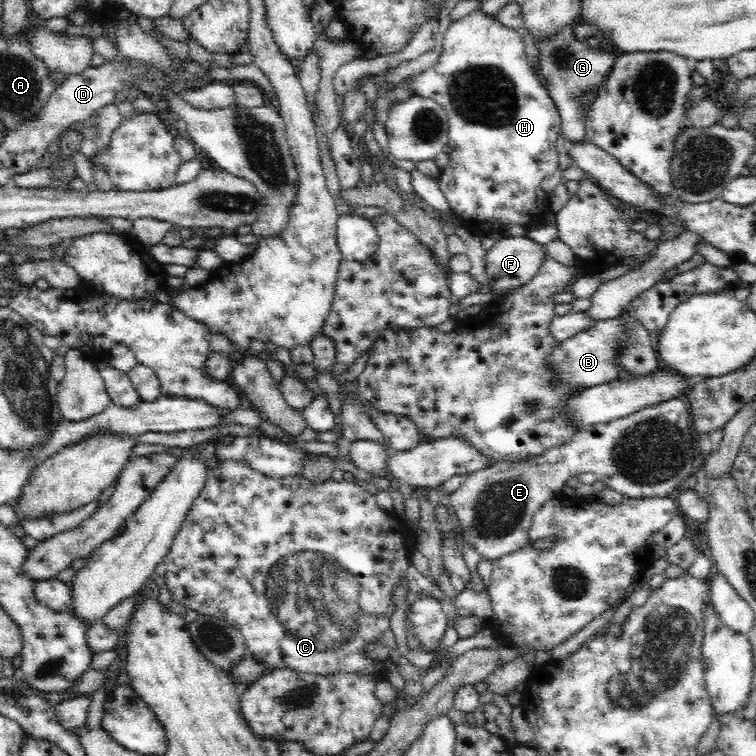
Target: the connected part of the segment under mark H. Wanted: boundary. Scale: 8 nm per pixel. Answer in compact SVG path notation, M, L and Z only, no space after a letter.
M477 10L469 12L460 19L452 19L445 33L446 40L443 41L444 54L442 54L442 58L434 66L428 67L416 75L413 92L422 98L435 100L448 113L449 146L452 147L452 152L449 154L449 162L443 175L437 178L437 184L444 194L446 206L456 217L458 226L473 230L478 234L500 231L502 226L510 223L521 224L525 227L535 226L548 209L548 195L542 188L542 180L552 176L558 168L558 148L556 146L558 146L558 138L561 134L560 113L550 98L548 90L540 84L528 65L523 40L516 30L502 26L494 16Z

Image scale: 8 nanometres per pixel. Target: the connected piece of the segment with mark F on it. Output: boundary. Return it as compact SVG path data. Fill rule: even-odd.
M526 236L502 238L486 252L486 274L491 282L490 293L502 295L524 286L540 270L547 256L545 245Z

